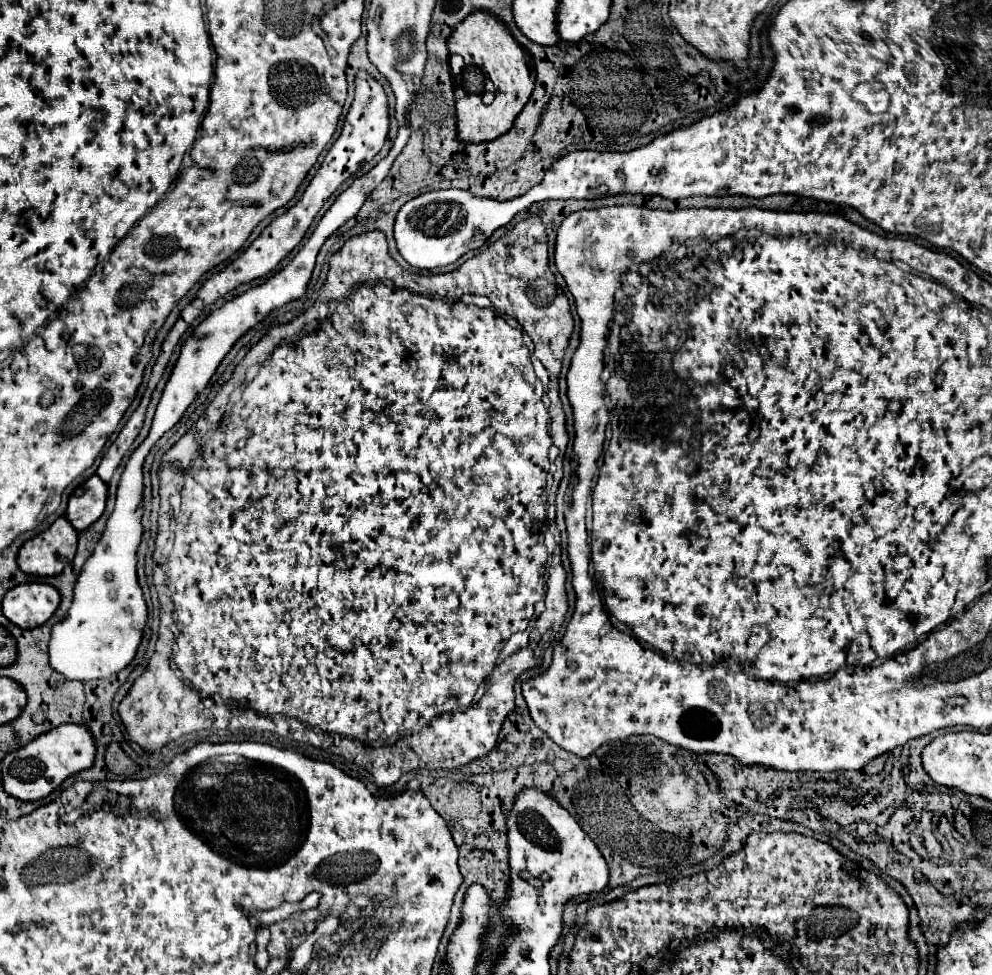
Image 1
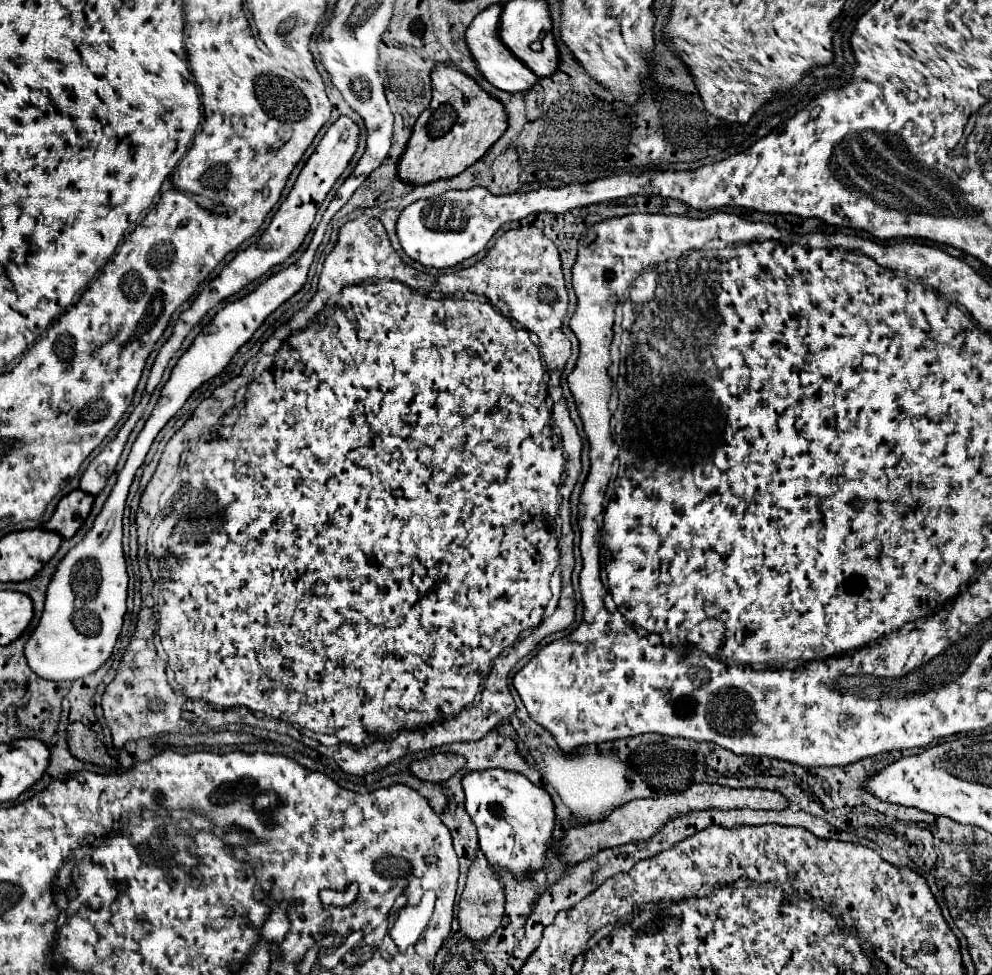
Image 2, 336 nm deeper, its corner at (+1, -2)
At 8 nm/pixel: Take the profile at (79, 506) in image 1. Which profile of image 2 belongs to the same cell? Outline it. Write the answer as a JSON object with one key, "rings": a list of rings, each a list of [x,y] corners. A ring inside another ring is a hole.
{"rings":[[[75,489],[59,501],[53,517],[43,527],[59,533],[63,539],[69,539],[87,519],[91,505],[93,505],[93,495],[87,495],[85,491]]]}

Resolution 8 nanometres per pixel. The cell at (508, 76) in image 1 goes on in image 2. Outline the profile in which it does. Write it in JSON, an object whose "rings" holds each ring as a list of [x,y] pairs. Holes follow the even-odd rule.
{"rings":[[[439,63],[431,73],[431,87],[431,105],[423,111],[423,115],[417,117],[407,147],[397,163],[399,179],[411,185],[451,179],[463,173],[469,165],[481,159],[507,129],[503,105],[457,67]]]}

